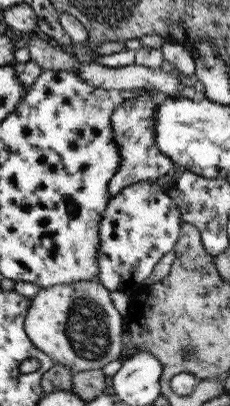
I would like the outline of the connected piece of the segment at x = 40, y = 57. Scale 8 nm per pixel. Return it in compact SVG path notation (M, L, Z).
M31 40L29 42L30 59L34 60L43 70L65 70L78 72L80 62L69 53L55 50L45 40Z

